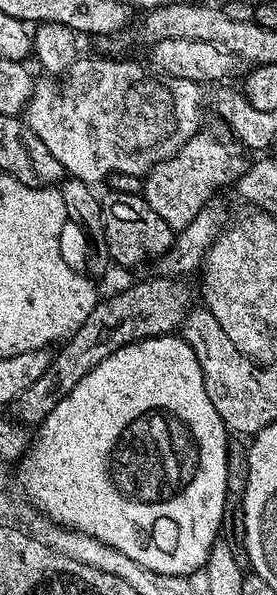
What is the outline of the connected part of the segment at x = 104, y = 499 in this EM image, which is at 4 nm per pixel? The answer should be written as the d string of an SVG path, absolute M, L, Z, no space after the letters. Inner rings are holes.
M178 334L158 335L152 339L142 339L136 343L117 349L101 365L94 367L69 394L60 401L57 409L43 418L38 424L39 436L34 436L29 450L21 460L23 476L19 483L31 503L39 511L48 515L52 524L70 527L72 531L80 531L113 549L123 553L137 565L145 565L145 569L153 569L153 573L169 573L170 575L194 576L194 571L202 572L207 565L211 548L215 546L221 535L223 510L226 505L226 459L229 446L229 432L221 421L217 409L213 409L213 401L209 401L209 393L205 389L205 377L201 365L197 361L197 353Z

